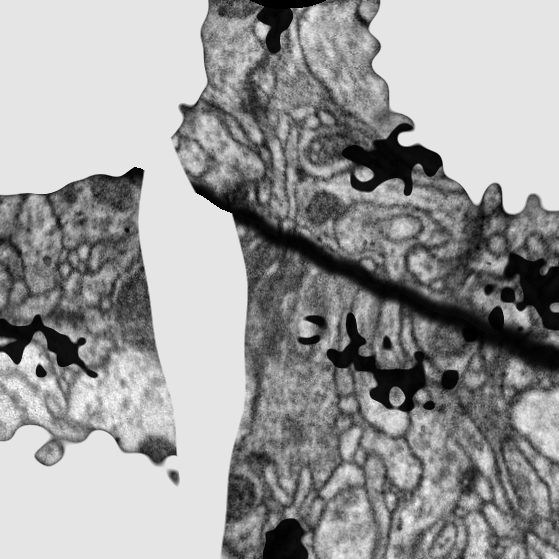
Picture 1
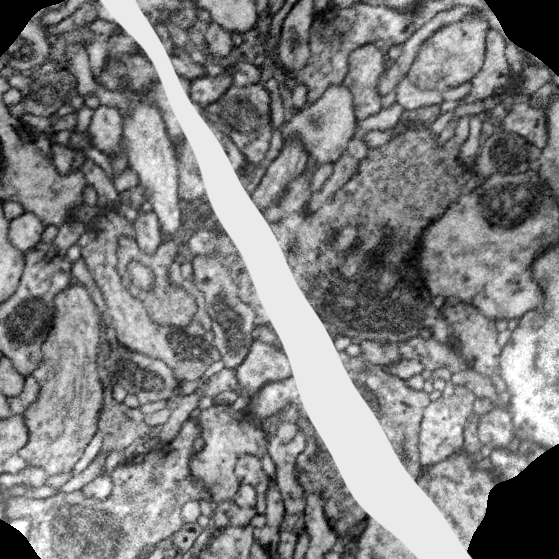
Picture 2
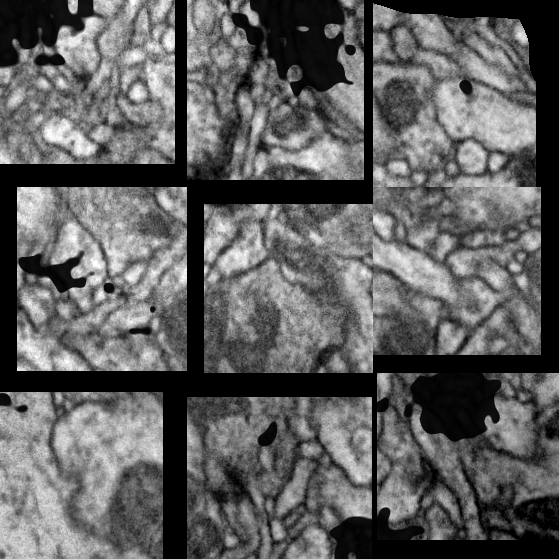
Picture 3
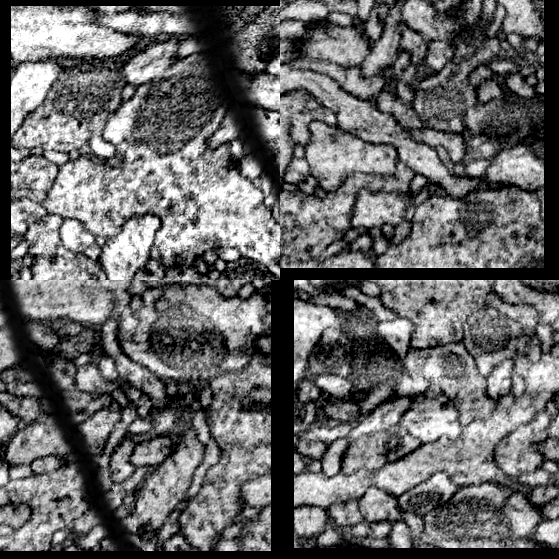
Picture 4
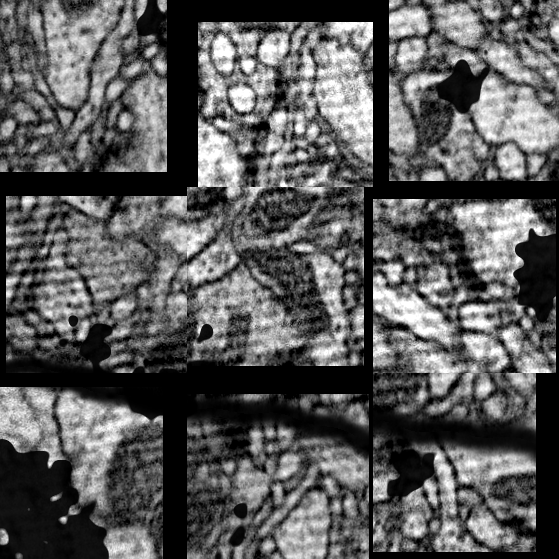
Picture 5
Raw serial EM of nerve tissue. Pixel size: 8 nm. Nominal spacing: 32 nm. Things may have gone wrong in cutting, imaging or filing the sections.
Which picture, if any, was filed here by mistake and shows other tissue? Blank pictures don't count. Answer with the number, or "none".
4

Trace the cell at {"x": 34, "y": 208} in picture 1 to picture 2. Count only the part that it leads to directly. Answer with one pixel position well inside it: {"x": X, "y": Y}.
{"x": 442, "y": 430}

